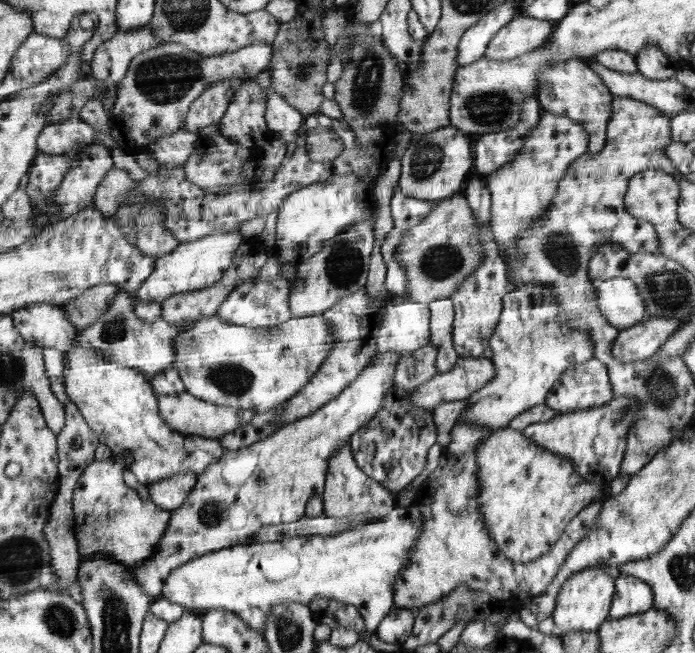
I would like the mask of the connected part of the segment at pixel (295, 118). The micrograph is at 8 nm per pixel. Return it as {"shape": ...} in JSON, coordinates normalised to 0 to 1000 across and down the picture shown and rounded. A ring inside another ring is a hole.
{"shape":[[[386,141],[384,145],[381,181],[388,202],[407,219],[424,216],[440,178],[429,165],[420,164],[404,144]]]}

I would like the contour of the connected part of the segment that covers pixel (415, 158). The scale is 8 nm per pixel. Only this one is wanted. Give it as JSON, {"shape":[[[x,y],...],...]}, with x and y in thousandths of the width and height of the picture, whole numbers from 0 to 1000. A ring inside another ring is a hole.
{"shape":[[[639,194],[603,208],[603,213],[581,231],[571,282],[584,300],[630,309],[645,300],[656,300],[659,291],[665,292],[665,276],[671,276],[679,254],[683,254],[683,248],[679,248],[676,214],[658,196]]]}

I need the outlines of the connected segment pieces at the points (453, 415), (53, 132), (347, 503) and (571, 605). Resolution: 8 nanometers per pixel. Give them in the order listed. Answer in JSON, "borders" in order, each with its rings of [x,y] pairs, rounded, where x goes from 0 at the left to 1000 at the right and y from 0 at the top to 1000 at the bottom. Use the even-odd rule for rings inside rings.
{"borders":[[[[669,609],[668,613],[637,616],[620,629],[629,652],[627,680],[632,680],[636,686],[647,683],[647,677],[650,677],[650,654],[663,640],[665,632],[672,629],[675,622],[675,611]]],[[[114,178],[95,179],[63,194],[56,205],[56,233],[71,237],[115,230],[134,217],[137,199]]],[[[496,681],[483,691],[471,720],[469,747],[465,750],[465,784],[473,792],[509,792],[538,789],[548,796],[571,776],[571,758],[564,757],[540,734],[532,732],[511,706],[505,685]]],[[[853,867],[812,891],[810,900],[804,904],[799,934],[793,940],[799,969],[803,974],[819,968],[852,968],[859,966],[879,940],[879,922],[885,910],[885,884],[873,867]]]]}

